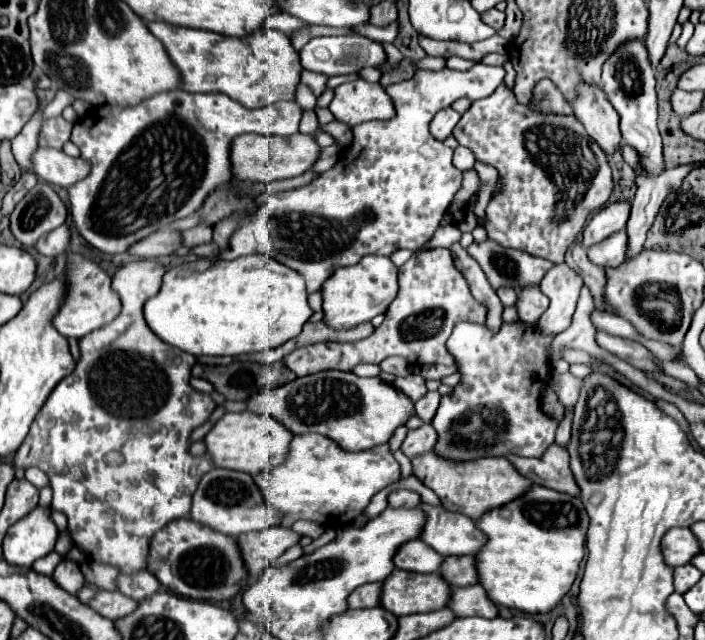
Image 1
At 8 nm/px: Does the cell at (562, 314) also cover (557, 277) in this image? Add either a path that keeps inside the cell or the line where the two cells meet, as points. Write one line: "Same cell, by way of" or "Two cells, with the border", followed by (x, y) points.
Same cell, by way of (563, 296)

